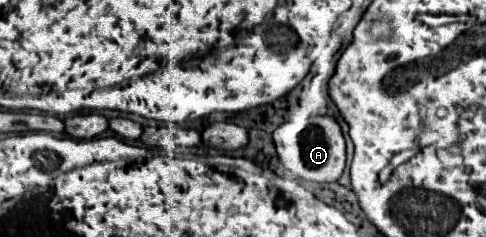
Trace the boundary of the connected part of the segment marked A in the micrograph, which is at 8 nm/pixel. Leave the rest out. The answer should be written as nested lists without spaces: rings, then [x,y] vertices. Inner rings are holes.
[[[311,115],[307,119],[285,121],[273,131],[273,141],[285,169],[305,181],[331,183],[337,181],[345,169],[345,137],[337,119],[331,115]]]

